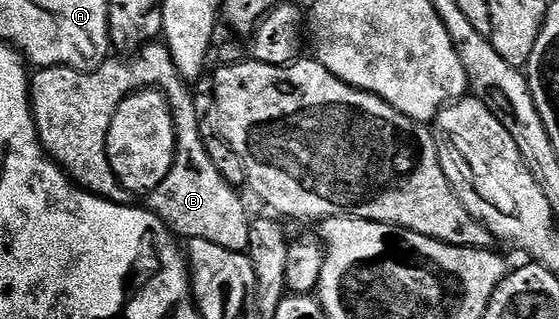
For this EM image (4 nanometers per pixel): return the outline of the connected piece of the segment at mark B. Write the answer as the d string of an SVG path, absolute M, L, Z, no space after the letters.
M154 43L144 46L128 60L113 60L106 60L92 73L60 65L37 69L32 74L29 102L33 104L33 118L41 146L65 170L74 185L107 201L130 204L131 196L117 181L108 161L108 131L112 117L125 97L137 90L156 87L172 102L177 125L177 156L169 177L147 197L149 212L164 219L178 238L207 239L219 243L219 247L227 247L227 251L245 253L249 248L251 217L245 214L245 205L237 194L240 192L219 175L215 163L211 163L211 155L207 155L206 134L201 133L197 105L189 94L190 86L181 78L171 59L169 48L163 43Z

